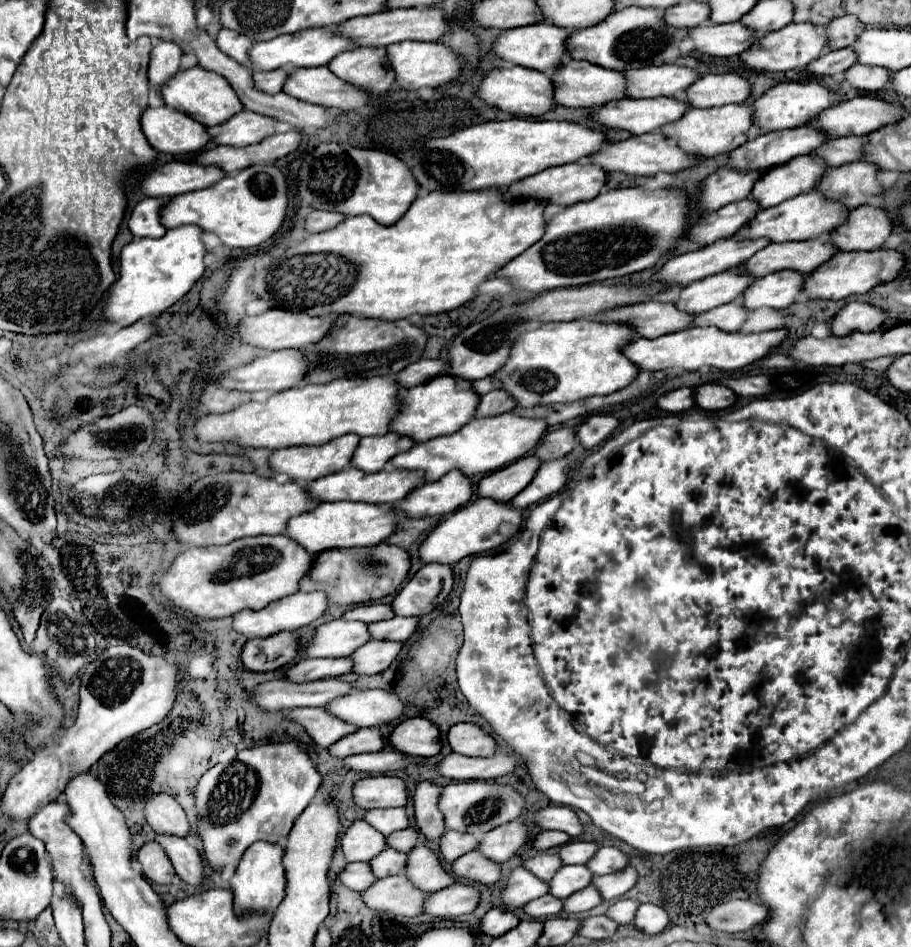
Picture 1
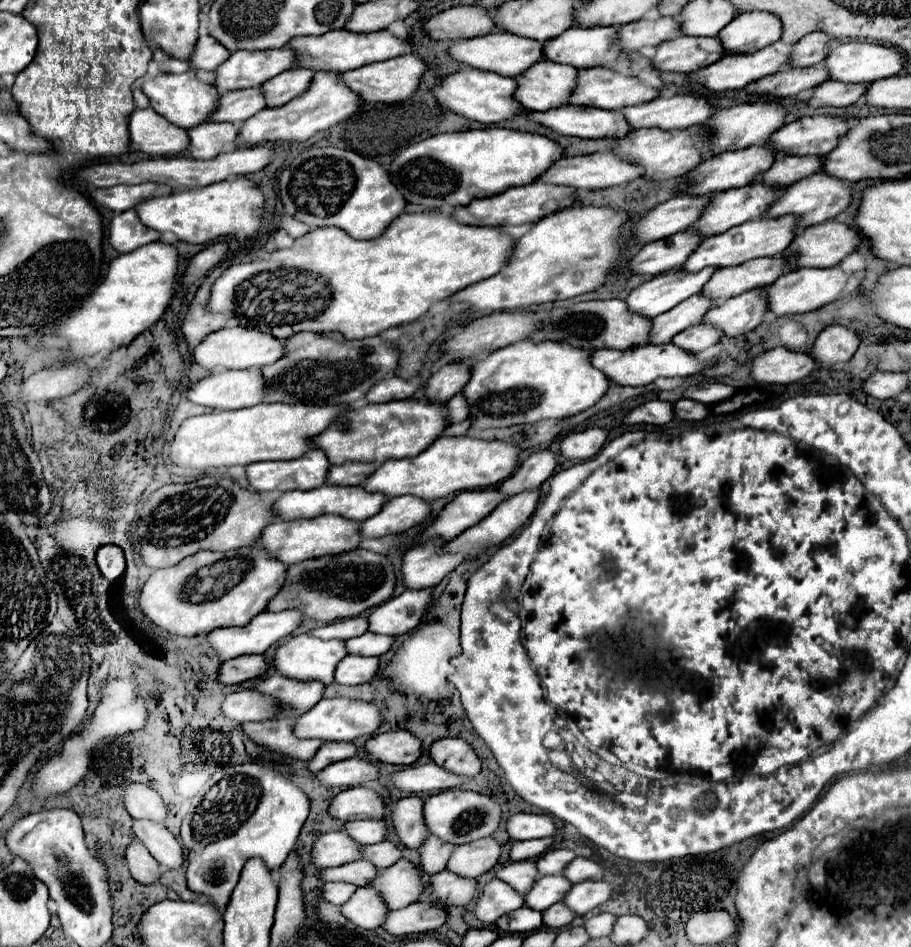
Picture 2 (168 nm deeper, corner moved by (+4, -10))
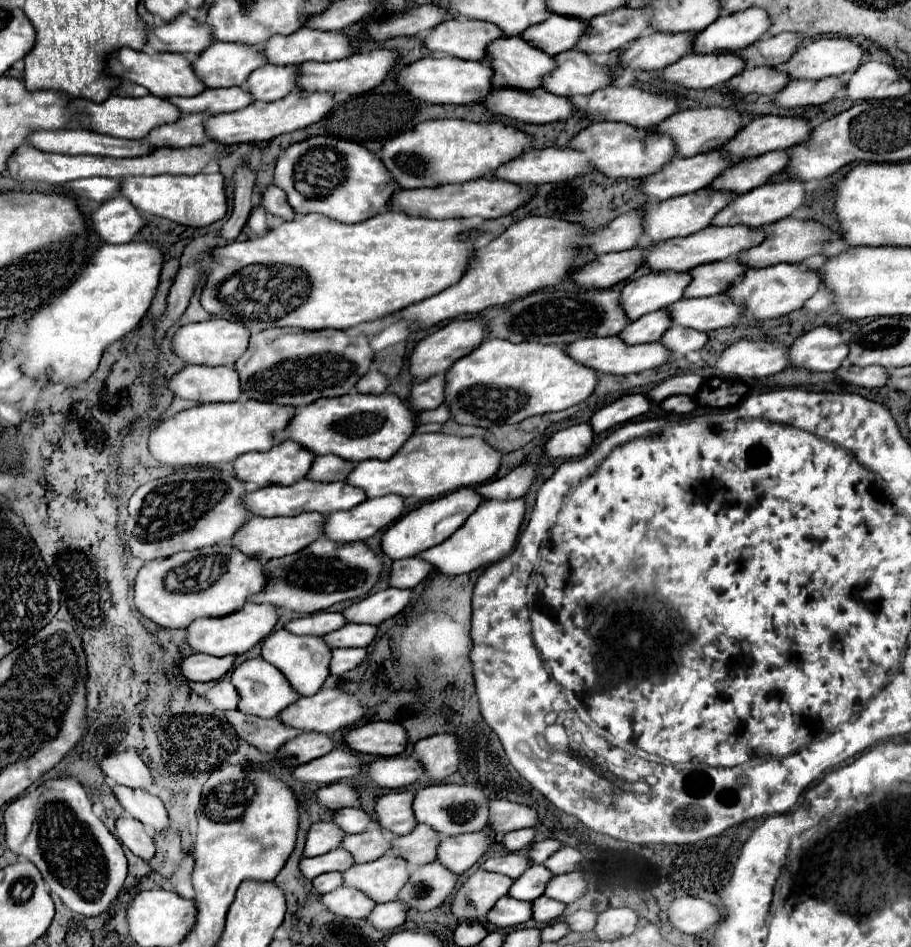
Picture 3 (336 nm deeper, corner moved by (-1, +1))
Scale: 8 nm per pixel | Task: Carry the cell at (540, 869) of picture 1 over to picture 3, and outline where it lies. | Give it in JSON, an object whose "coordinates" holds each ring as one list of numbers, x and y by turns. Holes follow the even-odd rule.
{"coordinates":[[508,853,500,857,490,857,482,863,482,869,492,871,492,873,502,873,510,879,516,879,528,869,528,857,526,853]]}

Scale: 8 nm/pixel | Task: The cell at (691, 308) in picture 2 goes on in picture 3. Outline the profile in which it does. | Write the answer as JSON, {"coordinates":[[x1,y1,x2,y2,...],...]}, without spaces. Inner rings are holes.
{"coordinates":[[666,309,662,311,654,311,648,315,642,315,640,319,632,321,630,325,626,325,626,329,622,329,622,333,618,337,622,337,622,341,634,345,632,341,638,343,654,343,660,341,662,333,672,325]]}

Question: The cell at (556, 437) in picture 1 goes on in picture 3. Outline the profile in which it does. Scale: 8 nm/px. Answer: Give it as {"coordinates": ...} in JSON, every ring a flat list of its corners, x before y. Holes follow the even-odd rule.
{"coordinates":[[526,463,526,465,520,465,520,467,512,469,508,475,500,477,500,479,478,485,476,491,480,493,480,497,484,501,490,501,490,499,498,499,498,501,518,499,528,491,534,477,536,477,536,467]]}

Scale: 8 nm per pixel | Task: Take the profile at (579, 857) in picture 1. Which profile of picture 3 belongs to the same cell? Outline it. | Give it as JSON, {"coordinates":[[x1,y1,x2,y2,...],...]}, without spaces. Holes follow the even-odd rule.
{"coordinates":[[556,839,536,841,528,847,528,857,530,857,532,863,544,863,558,847,560,847,560,841,556,841]]}

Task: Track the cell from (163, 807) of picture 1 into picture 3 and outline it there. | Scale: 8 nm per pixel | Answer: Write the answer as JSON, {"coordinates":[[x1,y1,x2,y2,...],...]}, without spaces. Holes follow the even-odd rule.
{"coordinates":[[120,751,120,753,106,753,100,759,100,769,108,777,108,781,116,785,126,785,126,787,140,787,150,791,154,787,150,769,144,765,144,761,138,757,136,751]]}

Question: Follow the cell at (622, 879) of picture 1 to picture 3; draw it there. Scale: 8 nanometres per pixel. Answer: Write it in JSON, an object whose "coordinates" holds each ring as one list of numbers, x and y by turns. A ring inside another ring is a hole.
{"coordinates":[[574,871,574,873,554,875,548,881,544,895,550,899,556,899,560,903,572,903,584,895,586,887,588,887,588,883,586,883,584,875,580,871]]}

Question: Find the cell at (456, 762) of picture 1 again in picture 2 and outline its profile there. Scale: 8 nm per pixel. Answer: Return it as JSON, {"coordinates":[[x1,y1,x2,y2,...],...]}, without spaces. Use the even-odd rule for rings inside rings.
{"coordinates":[[431,762,395,772,391,780,399,790,421,794,421,792,439,792,439,790,457,788,463,786,469,778,453,776,451,772,445,772,445,768,437,768,437,764]]}

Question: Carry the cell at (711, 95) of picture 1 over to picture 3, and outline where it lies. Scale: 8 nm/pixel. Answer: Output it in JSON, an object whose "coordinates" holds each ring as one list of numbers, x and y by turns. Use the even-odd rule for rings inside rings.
{"coordinates":[[606,87,606,89,598,89,598,93,592,93,588,97,586,107,582,109,586,113,586,119,592,121,618,121,618,123,626,123,638,129,656,125,660,121,664,121,666,117,670,117,672,113,678,111,678,103,670,97,664,95,652,95,648,91,642,91,638,87]]}

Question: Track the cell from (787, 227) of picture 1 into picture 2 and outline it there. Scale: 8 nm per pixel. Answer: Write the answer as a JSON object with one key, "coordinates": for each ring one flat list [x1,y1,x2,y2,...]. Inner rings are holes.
{"coordinates":[[785,214,781,218,761,218,761,220,749,220,741,226,733,226,723,234,709,236,701,242,701,246,689,256,685,262,687,272,699,272,705,266,737,266,753,258,763,258,763,256,779,256,797,236,797,216]]}

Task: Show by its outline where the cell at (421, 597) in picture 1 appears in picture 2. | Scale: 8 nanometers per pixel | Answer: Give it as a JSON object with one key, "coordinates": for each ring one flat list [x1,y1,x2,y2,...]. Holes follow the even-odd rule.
{"coordinates":[[431,588,405,590,403,594,377,606,369,616,369,632,399,636,413,630,431,602]]}

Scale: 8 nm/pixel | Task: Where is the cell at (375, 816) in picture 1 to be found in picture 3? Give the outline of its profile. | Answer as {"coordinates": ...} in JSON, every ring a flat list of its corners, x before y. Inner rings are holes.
{"coordinates":[[346,807,346,809,338,809,334,815,332,815,332,821,344,831,344,833,362,833,370,827,370,817,362,811,362,809,352,809,352,807]]}

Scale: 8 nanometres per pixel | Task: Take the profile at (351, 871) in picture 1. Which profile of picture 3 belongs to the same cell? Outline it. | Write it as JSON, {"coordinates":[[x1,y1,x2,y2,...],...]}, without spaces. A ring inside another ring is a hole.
{"coordinates":[[332,871,332,873,322,873,322,875,318,875,314,881,312,881,312,885,314,885,314,889,318,891,318,893,330,893,330,891,334,891,334,889,338,889,340,885,342,885,342,873,336,873,336,871]]}

